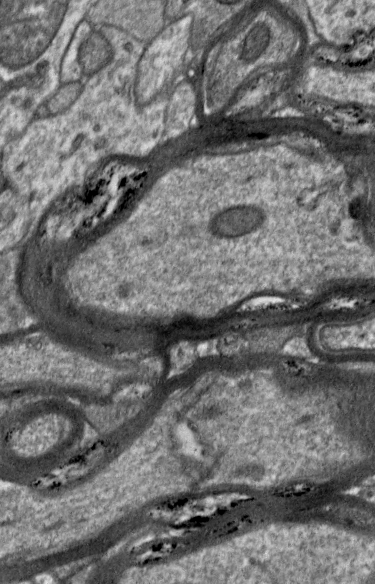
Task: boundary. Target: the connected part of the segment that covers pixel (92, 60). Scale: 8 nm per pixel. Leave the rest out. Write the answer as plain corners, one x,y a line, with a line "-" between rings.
94,29
80,45
78,54
85,78
99,71
110,61
112,48
107,39

